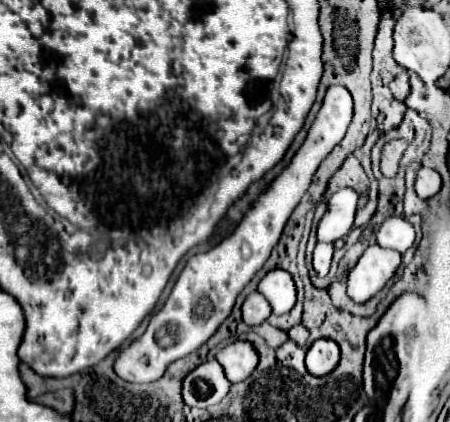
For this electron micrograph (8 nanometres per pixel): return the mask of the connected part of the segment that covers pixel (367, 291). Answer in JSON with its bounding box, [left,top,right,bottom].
[348,244,400,304]

